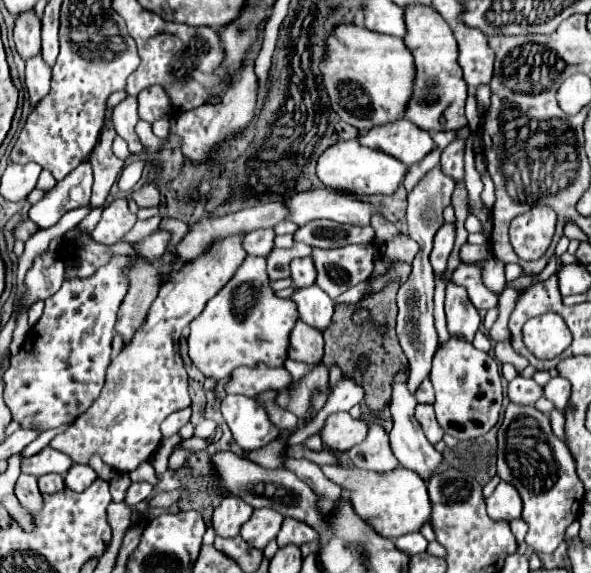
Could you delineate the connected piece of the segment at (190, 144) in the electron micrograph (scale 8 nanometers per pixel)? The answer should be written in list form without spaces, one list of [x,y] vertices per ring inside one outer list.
[[[262,23],[262,31],[260,31],[260,39],[256,39],[256,47],[252,47],[252,51],[248,51],[248,59],[244,59],[244,67],[240,71],[234,73],[232,83],[228,87],[228,91],[224,93],[224,97],[218,103],[208,103],[202,105],[198,109],[186,111],[182,115],[176,115],[170,121],[170,131],[182,137],[182,147],[180,151],[190,157],[190,159],[204,159],[204,155],[208,155],[212,149],[216,149],[216,145],[224,139],[228,139],[232,133],[240,133],[248,127],[250,119],[254,117],[256,105],[258,105],[258,77],[254,73],[254,61],[262,49],[262,41],[264,41],[264,25]]]

